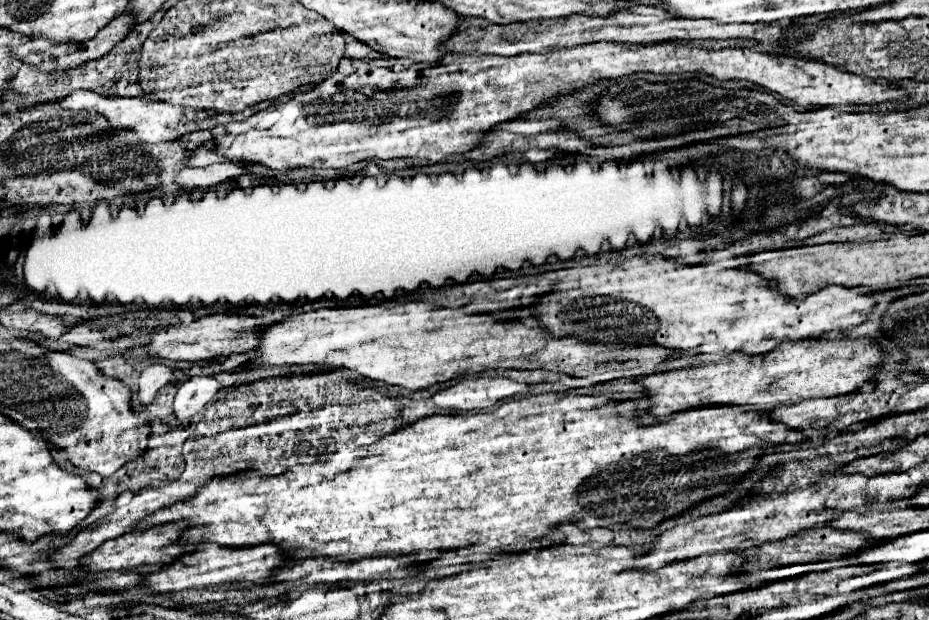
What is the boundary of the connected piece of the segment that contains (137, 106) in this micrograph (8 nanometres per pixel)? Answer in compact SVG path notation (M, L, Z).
M76 90L64 100L58 102L62 108L68 110L88 110L88 112L98 112L106 116L106 120L114 128L130 130L138 136L140 142L174 142L194 130L202 130L204 124L202 120L210 114L204 108L184 108L184 106L172 106L166 102L150 100L150 98L104 98L100 94L94 94L90 90Z

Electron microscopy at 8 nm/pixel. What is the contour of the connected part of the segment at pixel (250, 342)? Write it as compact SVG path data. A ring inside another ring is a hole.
M212 314L204 316L200 320L194 320L192 324L180 324L170 326L160 332L152 332L152 342L146 346L152 356L166 358L166 360L214 360L214 358L226 358L230 354L242 354L250 352L258 346L256 342L256 330L264 328L264 324L256 322L254 316L228 316L228 314Z

